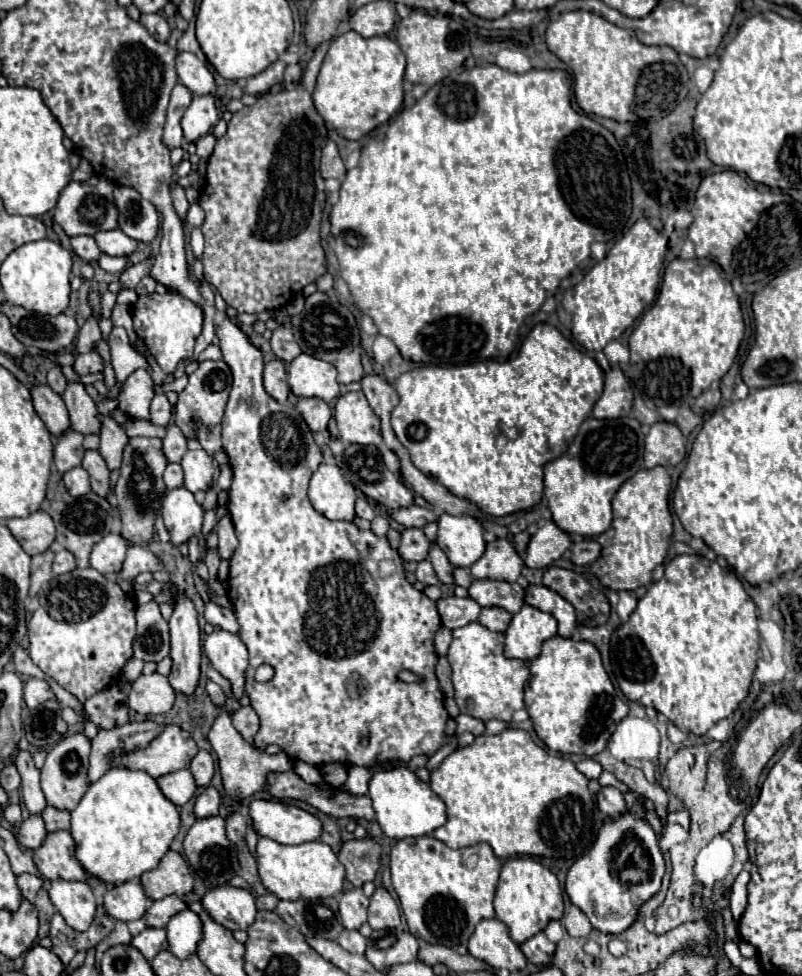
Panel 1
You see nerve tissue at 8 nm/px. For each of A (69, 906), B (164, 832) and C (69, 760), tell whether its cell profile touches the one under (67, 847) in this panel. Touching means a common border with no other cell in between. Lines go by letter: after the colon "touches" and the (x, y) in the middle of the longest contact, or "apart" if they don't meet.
A: touches (69, 881)
B: touches (78, 859)
C: apart

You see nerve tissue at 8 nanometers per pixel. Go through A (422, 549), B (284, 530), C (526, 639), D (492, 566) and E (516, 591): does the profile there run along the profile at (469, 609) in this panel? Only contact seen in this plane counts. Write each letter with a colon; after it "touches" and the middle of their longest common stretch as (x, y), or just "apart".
A: apart
B: touches (439, 613)
C: apart
D: apart
E: touches (475, 601)

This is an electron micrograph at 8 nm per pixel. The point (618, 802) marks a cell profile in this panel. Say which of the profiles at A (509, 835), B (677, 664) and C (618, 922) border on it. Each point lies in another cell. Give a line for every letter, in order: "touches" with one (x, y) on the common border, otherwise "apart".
A: touches (595, 803)
B: apart
C: touches (619, 816)

